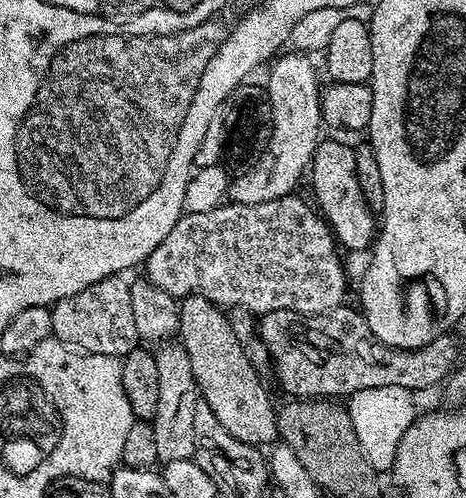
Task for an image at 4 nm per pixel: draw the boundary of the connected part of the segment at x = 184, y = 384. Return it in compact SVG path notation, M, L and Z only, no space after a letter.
M168 342L157 347L154 355L158 362L158 410L150 423L158 461L165 465L191 460L194 457L194 410L201 398L196 388L194 366L190 366L190 354L186 354L179 342Z

